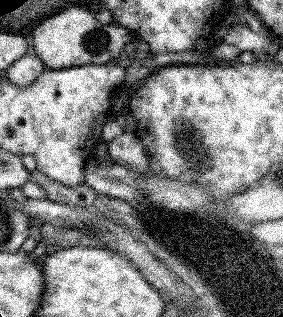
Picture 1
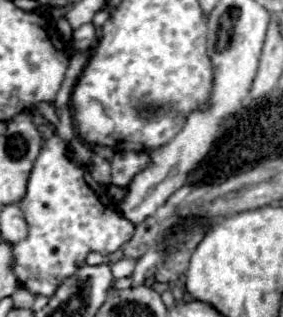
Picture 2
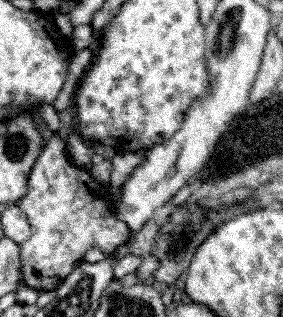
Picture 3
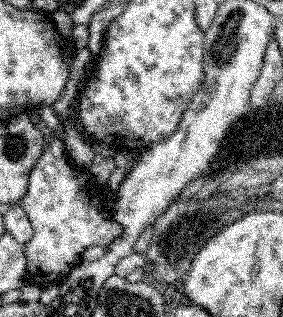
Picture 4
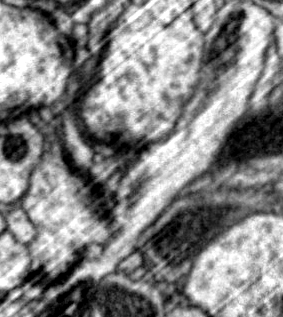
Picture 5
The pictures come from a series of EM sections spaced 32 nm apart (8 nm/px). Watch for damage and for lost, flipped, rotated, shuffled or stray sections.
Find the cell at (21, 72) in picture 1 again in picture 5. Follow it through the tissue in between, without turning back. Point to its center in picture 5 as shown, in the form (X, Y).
(18, 221)

